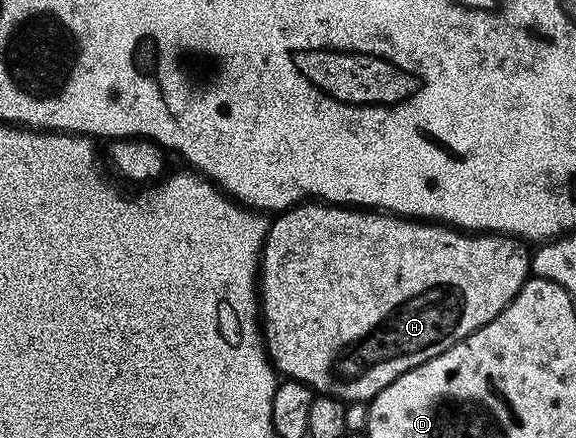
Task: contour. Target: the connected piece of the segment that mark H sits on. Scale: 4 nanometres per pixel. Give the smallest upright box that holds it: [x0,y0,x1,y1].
[259,202,532,402]

